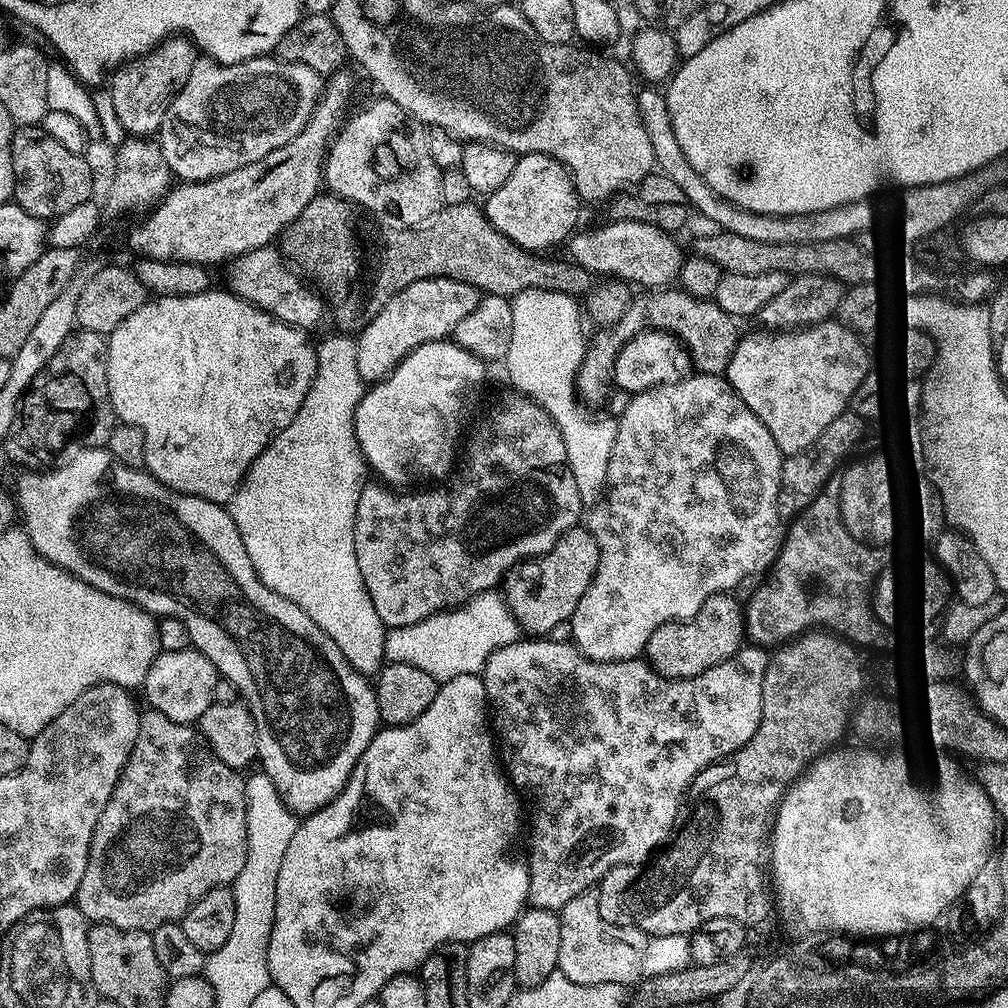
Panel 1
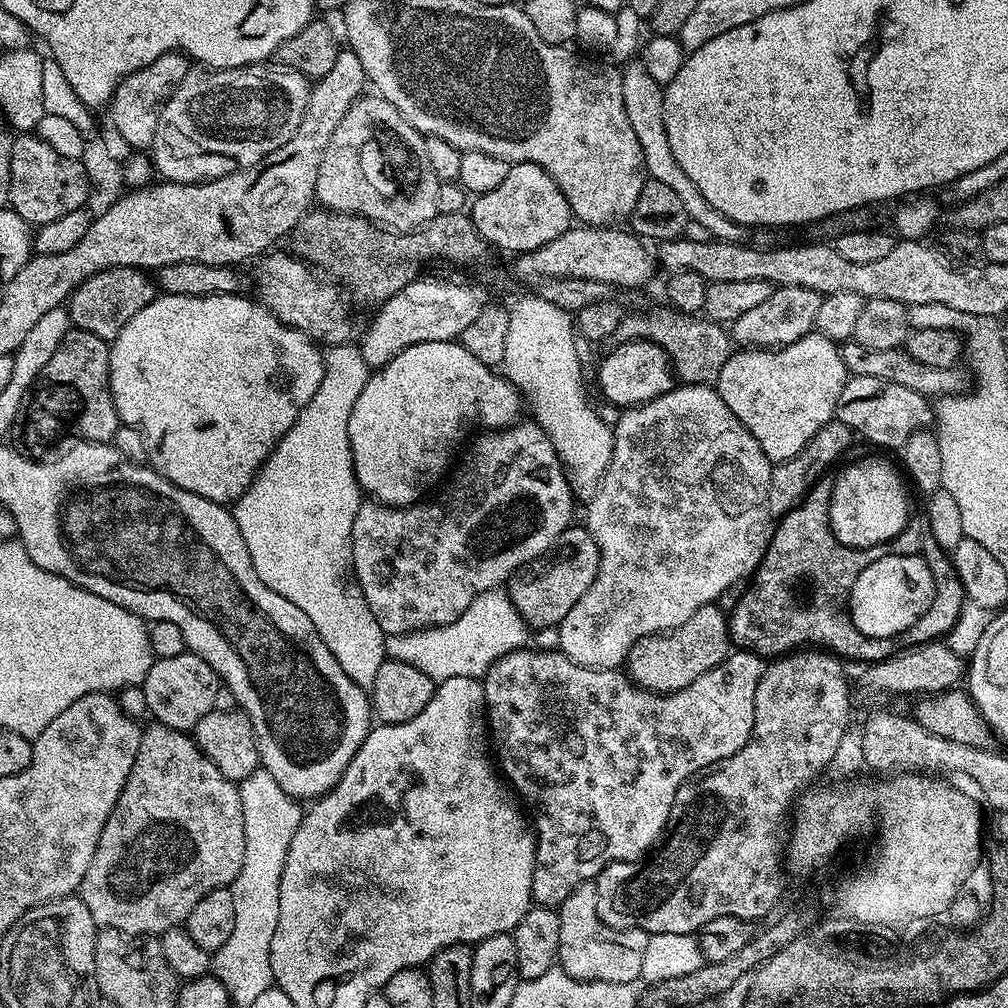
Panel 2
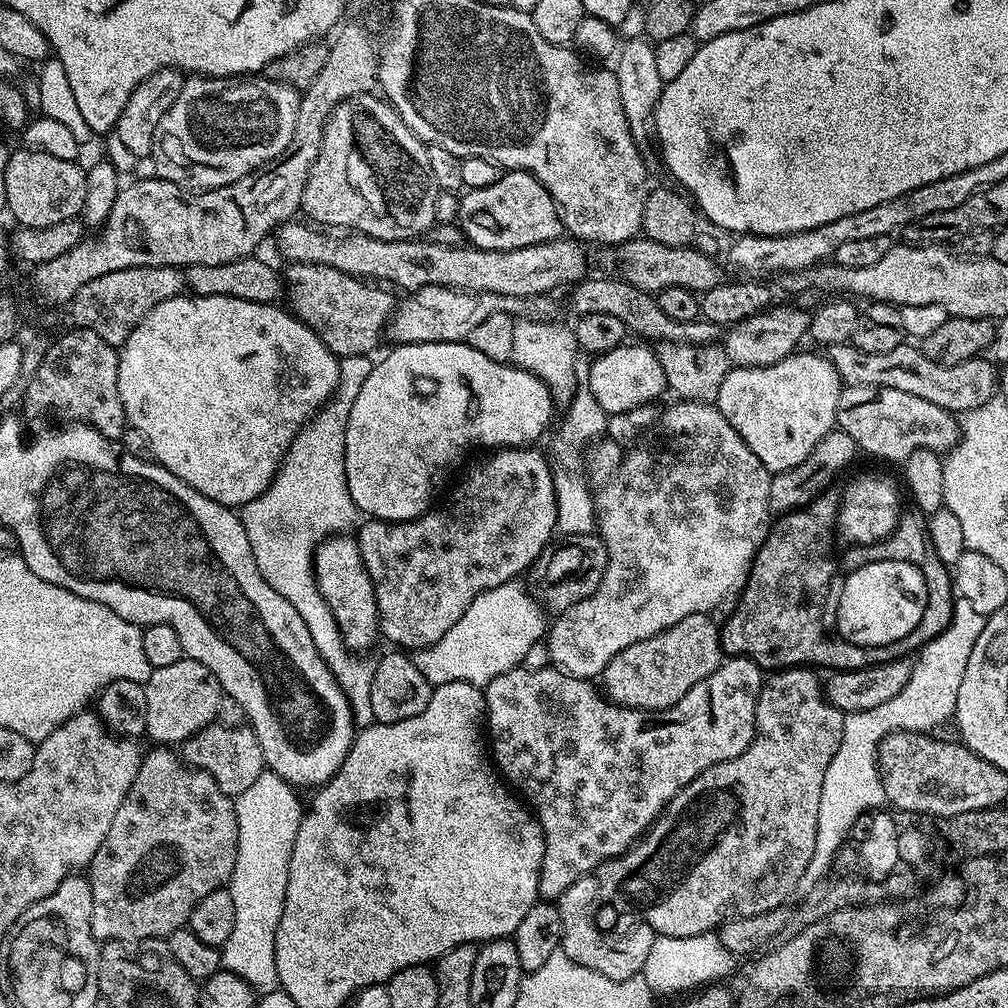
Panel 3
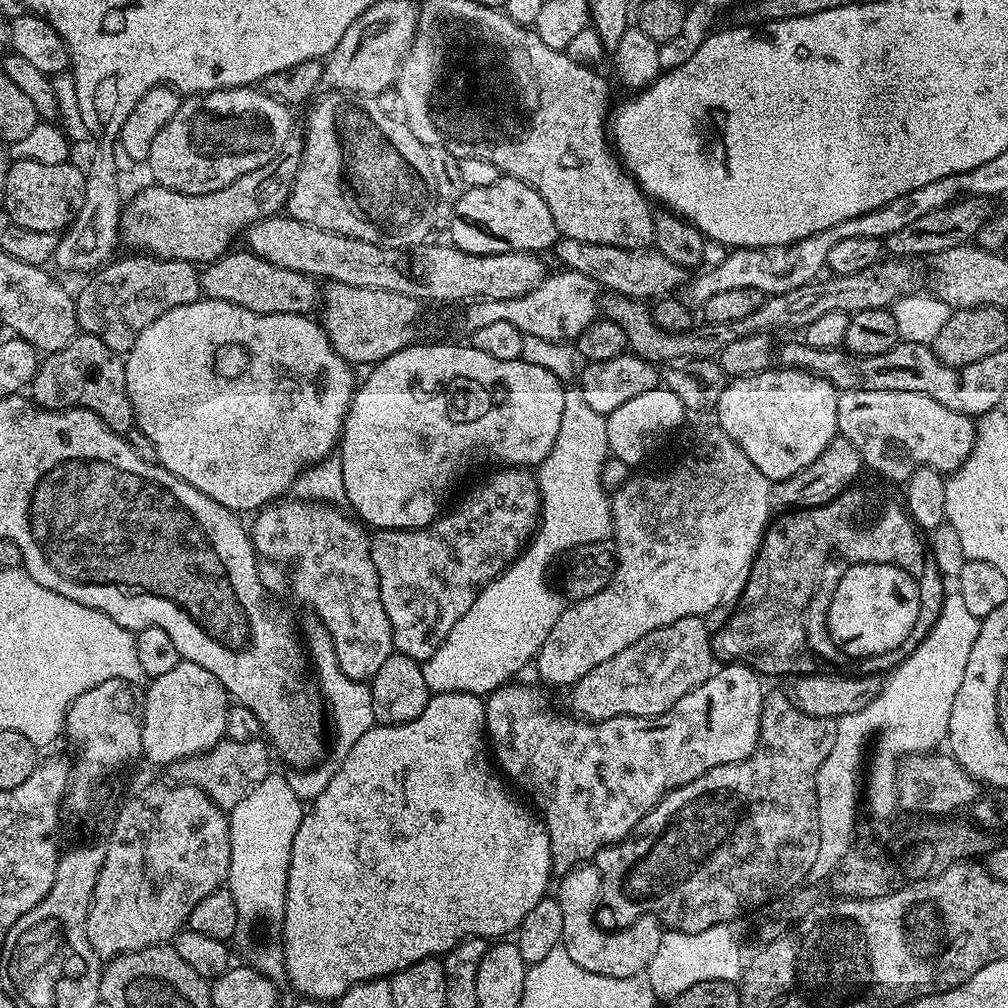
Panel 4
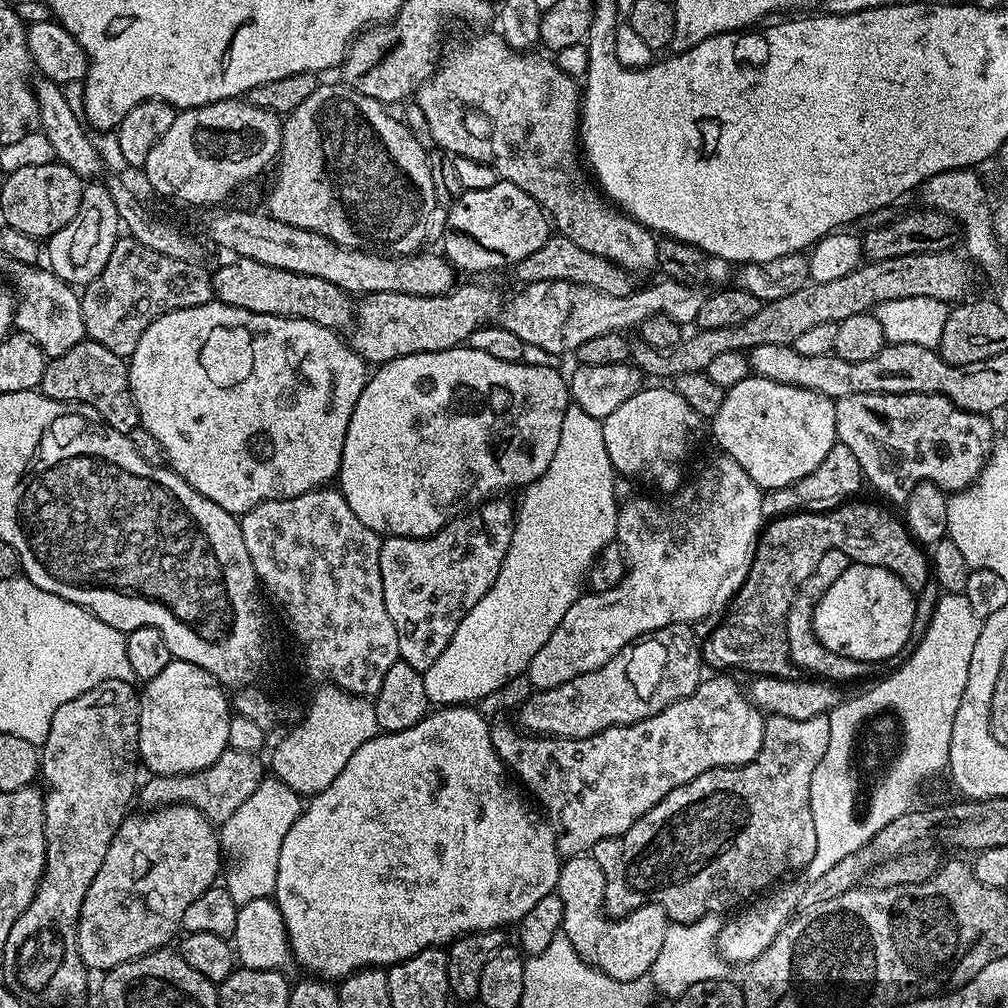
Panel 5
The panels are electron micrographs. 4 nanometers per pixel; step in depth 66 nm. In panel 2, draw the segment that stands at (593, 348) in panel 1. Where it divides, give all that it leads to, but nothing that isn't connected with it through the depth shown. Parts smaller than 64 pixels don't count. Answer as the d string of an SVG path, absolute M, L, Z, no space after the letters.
M671 306L663 307L656 308L653 312L625 315L618 330L614 330L612 340L616 344L624 344L628 340L654 340L668 353L675 375L683 383L711 385L722 374L722 366L726 366L734 351L734 341L729 329L723 323L703 315L677 312Z

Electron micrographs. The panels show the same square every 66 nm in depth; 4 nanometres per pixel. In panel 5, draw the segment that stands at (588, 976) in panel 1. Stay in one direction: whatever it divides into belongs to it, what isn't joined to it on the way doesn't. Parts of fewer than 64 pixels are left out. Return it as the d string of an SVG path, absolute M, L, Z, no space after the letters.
M591 854L569 856L561 863L555 895L562 898L564 907L562 935L585 962L615 980L638 980L649 975L670 923L662 906L647 904L625 916L609 916L604 911L602 870Z

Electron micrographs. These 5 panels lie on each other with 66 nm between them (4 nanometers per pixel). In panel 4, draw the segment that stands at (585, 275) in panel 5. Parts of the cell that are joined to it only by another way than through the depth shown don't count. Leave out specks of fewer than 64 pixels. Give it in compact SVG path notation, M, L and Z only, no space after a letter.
M560 238L554 245L555 252L557 258L564 263L561 265L567 271L586 274L586 278L593 280L601 289L618 296L629 296L631 300L651 302L659 297L675 293L684 287L690 276L689 269L682 264L675 264L659 250L579 244L576 240Z

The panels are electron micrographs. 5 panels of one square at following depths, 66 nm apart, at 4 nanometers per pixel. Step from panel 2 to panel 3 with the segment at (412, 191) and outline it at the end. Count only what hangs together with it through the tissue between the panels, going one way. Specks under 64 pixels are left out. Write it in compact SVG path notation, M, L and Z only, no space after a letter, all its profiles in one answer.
M365 94L363 96L355 96L349 100L344 100L330 114L330 118L324 127L322 134L322 146L318 150L318 158L312 164L310 174L306 178L306 186L302 194L302 202L300 207L303 215L313 225L327 226L332 230L351 230L352 232L361 232L363 236L370 238L378 238L379 240L415 240L423 237L428 227L431 229L436 224L436 215L434 214L434 202L436 201L436 193L438 191L434 182L434 174L430 174L430 162L426 159L426 150L428 145L415 136L410 130L410 126L406 126L406 122L396 112L391 104L385 102L379 95Z

